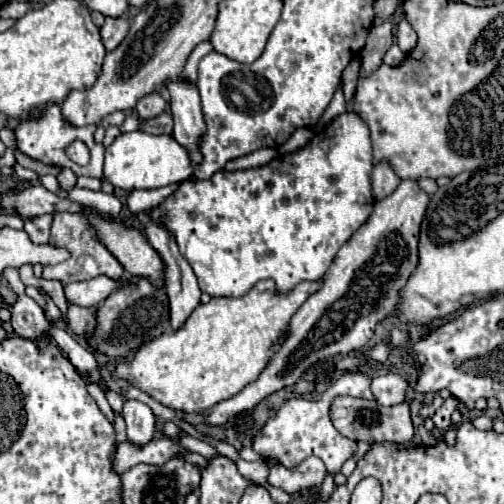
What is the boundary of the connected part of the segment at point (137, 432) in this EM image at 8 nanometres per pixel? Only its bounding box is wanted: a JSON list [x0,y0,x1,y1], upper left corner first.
[122,399,156,445]

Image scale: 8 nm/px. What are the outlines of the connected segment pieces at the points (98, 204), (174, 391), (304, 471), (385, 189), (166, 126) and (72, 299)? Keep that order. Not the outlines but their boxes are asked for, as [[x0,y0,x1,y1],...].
[[68,187,122,219],[116,279,322,413],[272,457,326,493],[372,159,402,199],[140,113,172,135],[64,277,122,307]]

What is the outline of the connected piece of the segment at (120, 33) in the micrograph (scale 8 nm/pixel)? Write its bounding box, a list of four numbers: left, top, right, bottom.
[100,17,130,51]

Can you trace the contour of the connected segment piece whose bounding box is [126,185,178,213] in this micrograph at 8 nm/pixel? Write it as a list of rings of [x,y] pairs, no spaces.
[[[168,185],[168,187],[160,187],[160,189],[148,189],[148,191],[132,191],[128,195],[128,209],[132,213],[140,213],[140,211],[146,211],[158,203],[162,203],[164,197],[172,195],[172,191],[176,189],[178,185]]]

